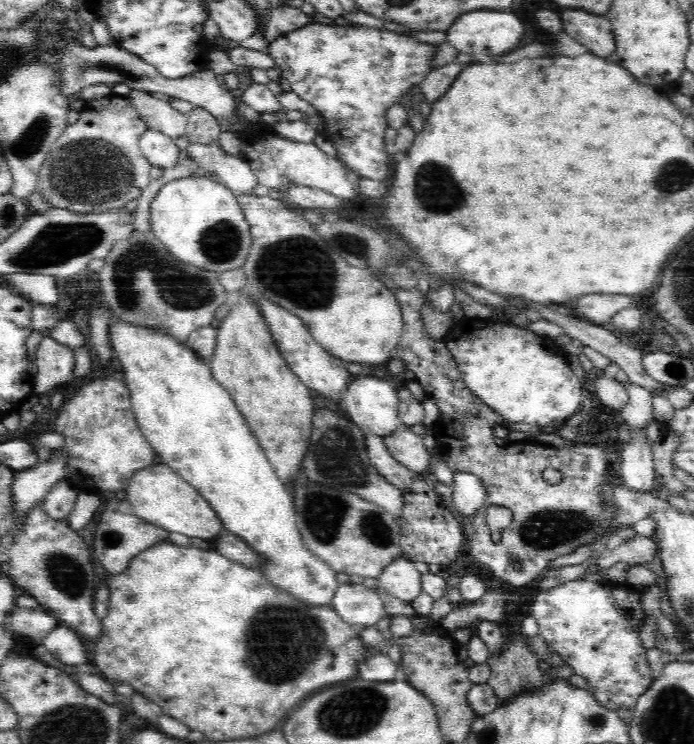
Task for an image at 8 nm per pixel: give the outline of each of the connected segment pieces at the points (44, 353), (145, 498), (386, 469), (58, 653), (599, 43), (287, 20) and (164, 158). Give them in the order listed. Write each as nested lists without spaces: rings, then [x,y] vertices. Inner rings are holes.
[[[49,335],[44,336],[36,352],[37,373],[33,377],[32,392],[41,394],[73,380],[74,352]]]
[[[150,464],[142,470],[137,470],[125,491],[133,513],[164,530],[180,532],[196,538],[212,538],[212,536],[219,536],[223,528],[222,521],[210,503],[167,464]]]
[[[366,433],[365,445],[372,466],[390,484],[400,489],[406,489],[414,479],[422,476],[416,471],[406,468],[394,458],[386,448],[383,436],[380,434]]]
[[[60,624],[53,628],[44,638],[42,644],[62,664],[74,666],[87,664],[86,648],[76,630]]]
[[[579,8],[558,10],[563,31],[576,42],[585,45],[594,56],[606,58],[615,50],[615,36],[609,18],[605,15],[590,14]]]
[[[282,1],[281,5],[271,9],[270,20],[266,21],[262,33],[271,43],[279,36],[312,22],[314,22],[313,17]]]
[[[148,128],[140,135],[139,147],[152,166],[163,169],[174,167],[180,152],[172,137]]]

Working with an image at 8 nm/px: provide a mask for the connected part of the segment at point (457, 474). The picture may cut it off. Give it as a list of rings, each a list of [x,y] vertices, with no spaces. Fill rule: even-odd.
[[[453,470],[453,493],[454,512],[459,516],[472,516],[482,508],[486,508],[486,487],[482,485],[482,479],[476,475],[464,471]]]

